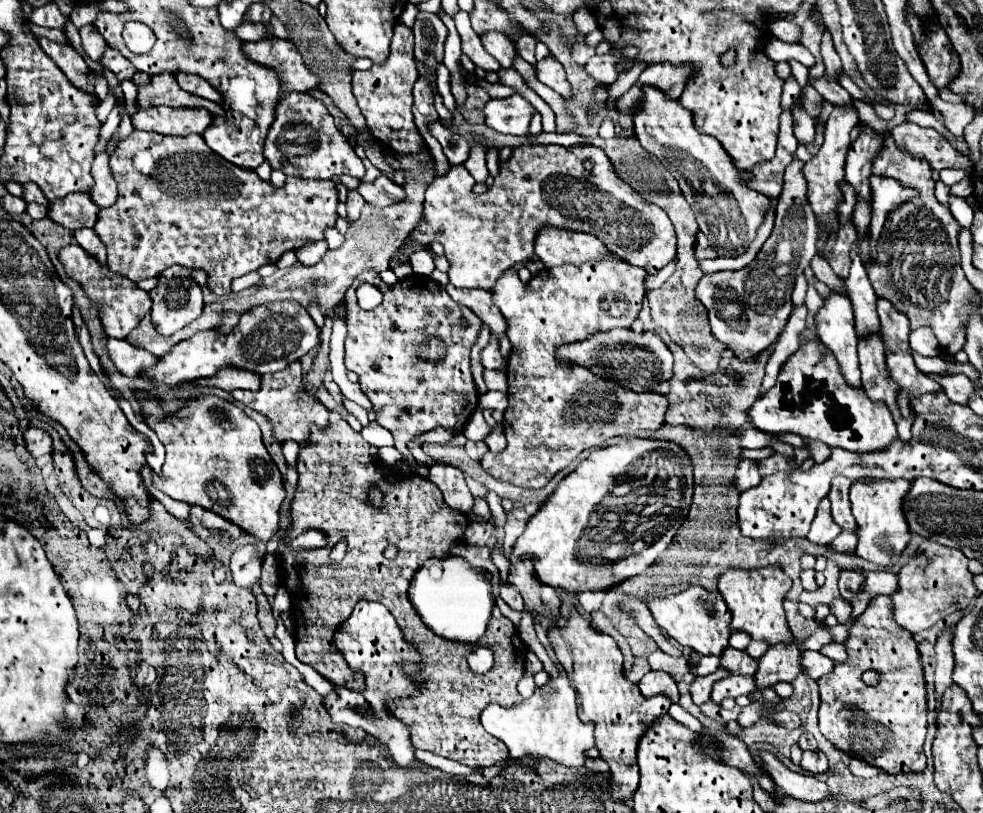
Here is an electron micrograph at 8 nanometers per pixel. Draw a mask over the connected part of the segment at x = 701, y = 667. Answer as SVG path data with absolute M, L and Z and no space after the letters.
M701 656L699 664L691 668L691 674L695 674L695 676L707 676L707 674L715 672L719 668L719 664L721 664L721 658L717 658L717 656Z

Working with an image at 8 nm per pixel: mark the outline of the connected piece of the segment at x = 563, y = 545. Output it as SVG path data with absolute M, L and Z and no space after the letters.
M623 438L619 444L615 446L607 446L607 448L599 448L599 450L593 450L589 454L589 458L581 460L581 464L561 480L561 484L557 486L557 490L553 492L553 496L539 508L539 512L535 516L531 516L531 520L527 522L527 528L525 532L517 538L517 542L513 544L513 550L509 554L509 560L511 562L517 562L519 558L533 558L535 560L535 574L541 582L549 584L549 586L559 586L559 588L565 588L569 592L583 592L583 590L605 590L605 588L611 588L611 586L617 586L621 584L623 580L635 576L635 574L641 574L649 564L653 564L653 560L671 544L675 532L681 528L681 524L685 522L687 518L687 512L689 512L689 506L691 506L691 500L693 500L693 462L689 458L689 454L669 442L669 440L651 440L651 438Z

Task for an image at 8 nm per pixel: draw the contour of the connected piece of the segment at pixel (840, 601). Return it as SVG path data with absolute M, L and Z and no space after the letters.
M835 598L831 604L829 604L831 612L837 616L837 620L841 624L849 624L851 620L851 602L847 602L845 598Z

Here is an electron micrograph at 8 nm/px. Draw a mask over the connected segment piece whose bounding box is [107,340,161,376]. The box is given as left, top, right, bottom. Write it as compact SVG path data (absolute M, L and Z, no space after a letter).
M109 340L107 350L117 370L125 376L135 376L141 368L153 366L153 362L161 360L159 356L153 356L141 348L131 346L127 340Z

